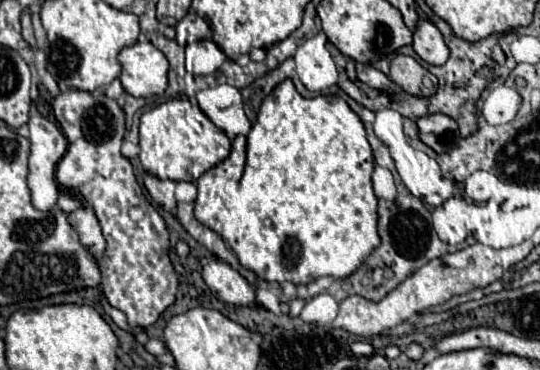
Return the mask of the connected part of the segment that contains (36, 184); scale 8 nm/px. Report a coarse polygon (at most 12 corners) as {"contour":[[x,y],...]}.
{"contour":[[31,115],[27,181],[35,209],[59,197],[55,169],[67,139],[53,121]]}

